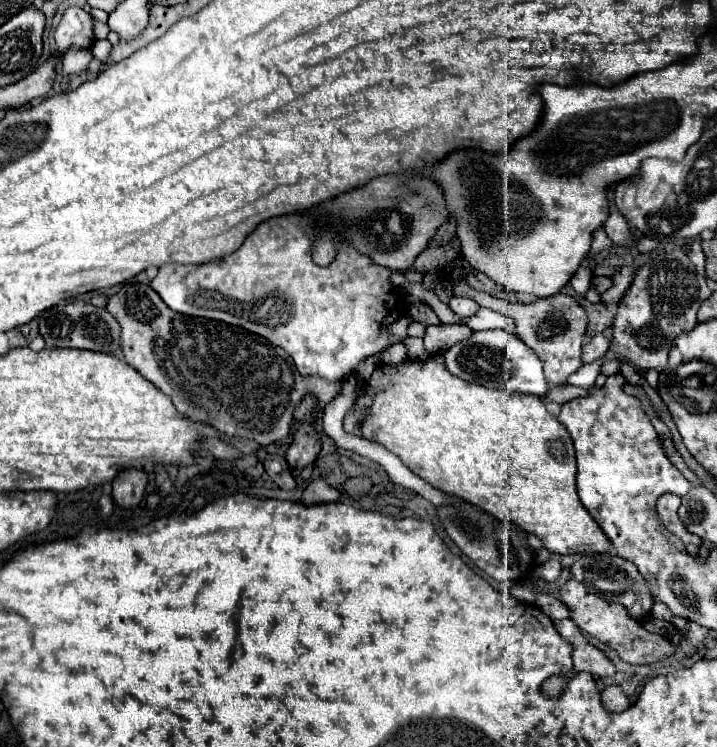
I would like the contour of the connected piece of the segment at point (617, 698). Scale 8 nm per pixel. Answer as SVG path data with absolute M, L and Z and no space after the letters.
M608 686L602 692L602 702L604 702L604 708L608 708L610 712L624 712L630 708L630 700L620 686Z

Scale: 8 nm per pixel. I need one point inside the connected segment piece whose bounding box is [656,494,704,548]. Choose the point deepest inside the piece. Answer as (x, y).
(667, 507)

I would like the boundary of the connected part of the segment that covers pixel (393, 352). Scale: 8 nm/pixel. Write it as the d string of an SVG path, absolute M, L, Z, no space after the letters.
M394 344L392 348L384 350L380 358L382 358L382 362L396 366L396 364L402 364L408 358L408 352L406 352L406 346L404 344Z

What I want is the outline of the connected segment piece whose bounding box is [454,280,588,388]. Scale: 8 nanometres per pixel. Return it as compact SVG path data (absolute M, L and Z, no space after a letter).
M466 280L456 282L454 296L472 298L480 306L508 316L516 326L516 336L528 348L532 348L536 352L536 356L542 360L550 388L566 384L566 378L582 366L582 342L584 342L584 336L586 336L586 328L588 328L588 316L586 316L584 308L572 296L554 294L554 296L548 296L548 298L540 298L532 304L510 304L506 300L500 300L500 298L488 296L484 292L472 290L466 284Z

